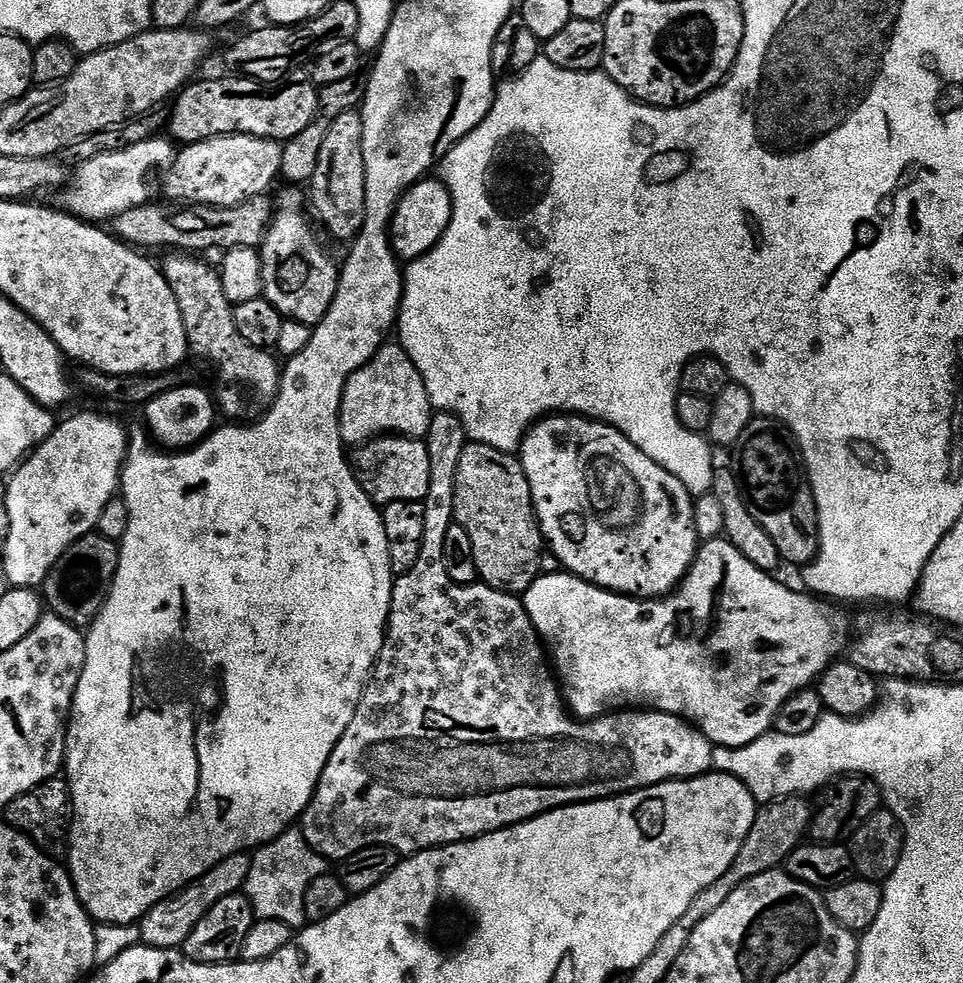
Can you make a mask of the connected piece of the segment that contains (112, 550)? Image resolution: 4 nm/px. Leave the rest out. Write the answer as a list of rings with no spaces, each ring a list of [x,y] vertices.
[[[93,534],[84,536],[78,542],[69,546],[62,558],[58,558],[52,572],[44,579],[42,596],[46,601],[46,608],[51,615],[70,622],[81,630],[87,630],[98,618],[102,610],[105,597],[101,596],[72,596],[72,584],[89,584],[92,588],[111,589],[112,579],[116,576],[120,561],[120,546],[115,540],[107,540],[105,536]]]

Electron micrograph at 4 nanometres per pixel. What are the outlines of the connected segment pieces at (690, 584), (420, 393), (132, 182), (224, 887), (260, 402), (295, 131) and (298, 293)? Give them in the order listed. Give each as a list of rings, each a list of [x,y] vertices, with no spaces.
[[[721,538],[719,540],[709,540],[707,542],[701,543],[699,545],[698,551],[696,553],[696,561],[692,563],[692,569],[688,571],[688,575],[684,577],[684,580],[678,585],[676,591],[663,597],[663,598],[637,598],[635,596],[622,596],[618,592],[610,592],[606,588],[600,588],[596,584],[590,584],[586,580],[580,579],[579,576],[573,576],[567,571],[561,570],[558,573],[550,574],[549,576],[539,575],[532,585],[527,588],[522,594],[522,599],[524,602],[524,609],[526,614],[530,614],[530,622],[536,627],[536,632],[539,634],[541,641],[550,653],[551,663],[554,665],[555,675],[558,677],[559,683],[563,685],[564,689],[562,692],[565,705],[573,717],[579,718],[585,722],[596,719],[597,716],[606,716],[609,712],[613,710],[632,710],[645,700],[645,705],[651,706],[657,712],[668,712],[671,716],[678,716],[688,721],[689,724],[693,725],[700,733],[705,736],[708,740],[711,740],[713,745],[722,748],[744,748],[750,742],[754,742],[759,736],[769,735],[770,729],[775,725],[776,715],[778,710],[782,710],[782,706],[786,701],[792,697],[796,692],[801,692],[804,688],[815,685],[819,681],[820,675],[826,671],[826,669],[834,663],[837,659],[836,656],[845,651],[846,645],[850,640],[850,632],[848,636],[848,620],[839,612],[839,607],[833,606],[827,599],[817,598],[815,595],[809,594],[807,591],[799,590],[800,592],[795,592],[792,588],[787,588],[784,584],[779,584],[776,581],[777,577],[775,575],[763,572],[758,566],[754,566],[754,562],[750,562],[744,557],[739,550],[732,545],[727,538]]]
[[[386,342],[346,382],[340,403],[340,437],[345,445],[359,446],[377,436],[395,434],[413,438],[427,437],[434,409],[426,394],[426,382],[418,374],[418,366],[410,362],[399,343]]]
[[[160,139],[138,142],[138,146],[118,150],[118,154],[102,154],[99,158],[90,158],[90,162],[79,165],[75,169],[76,177],[73,180],[71,177],[70,187],[63,193],[63,211],[79,216],[85,222],[111,222],[126,214],[126,210],[134,210],[149,203],[148,179],[151,178],[152,171],[155,168],[167,169],[174,159],[173,141]]]
[[[247,855],[231,856],[209,868],[179,892],[158,902],[146,913],[144,919],[139,921],[141,941],[149,948],[183,949],[186,938],[190,938],[194,926],[198,926],[198,922],[206,918],[210,906],[214,906],[214,902],[222,902],[222,898],[243,889],[250,868],[251,859]]]
[[[168,254],[162,271],[170,290],[174,290],[178,310],[182,310],[191,355],[205,360],[216,375],[215,407],[232,419],[229,421],[255,422],[268,413],[280,393],[282,368],[279,363],[276,365],[277,357],[271,351],[250,346],[238,334],[238,326],[234,326],[234,305],[222,290],[220,273],[204,260],[207,259],[192,254]]]
[[[228,76],[224,80],[200,80],[189,83],[175,97],[172,108],[172,121],[168,128],[171,139],[177,145],[187,146],[197,144],[203,140],[209,140],[215,136],[257,136],[259,140],[274,140],[277,142],[287,142],[293,140],[306,126],[312,124],[316,113],[320,111],[320,97],[317,85],[307,78],[292,80],[285,78],[273,80],[271,82],[261,82],[249,80],[239,76]]]
[[[292,186],[285,189],[280,197],[275,197],[272,223],[268,225],[264,241],[259,247],[262,296],[287,319],[315,326],[334,302],[340,281],[340,268],[324,253],[323,246],[316,241],[316,236],[300,209],[306,204],[305,193],[303,196],[300,193],[303,191]]]

